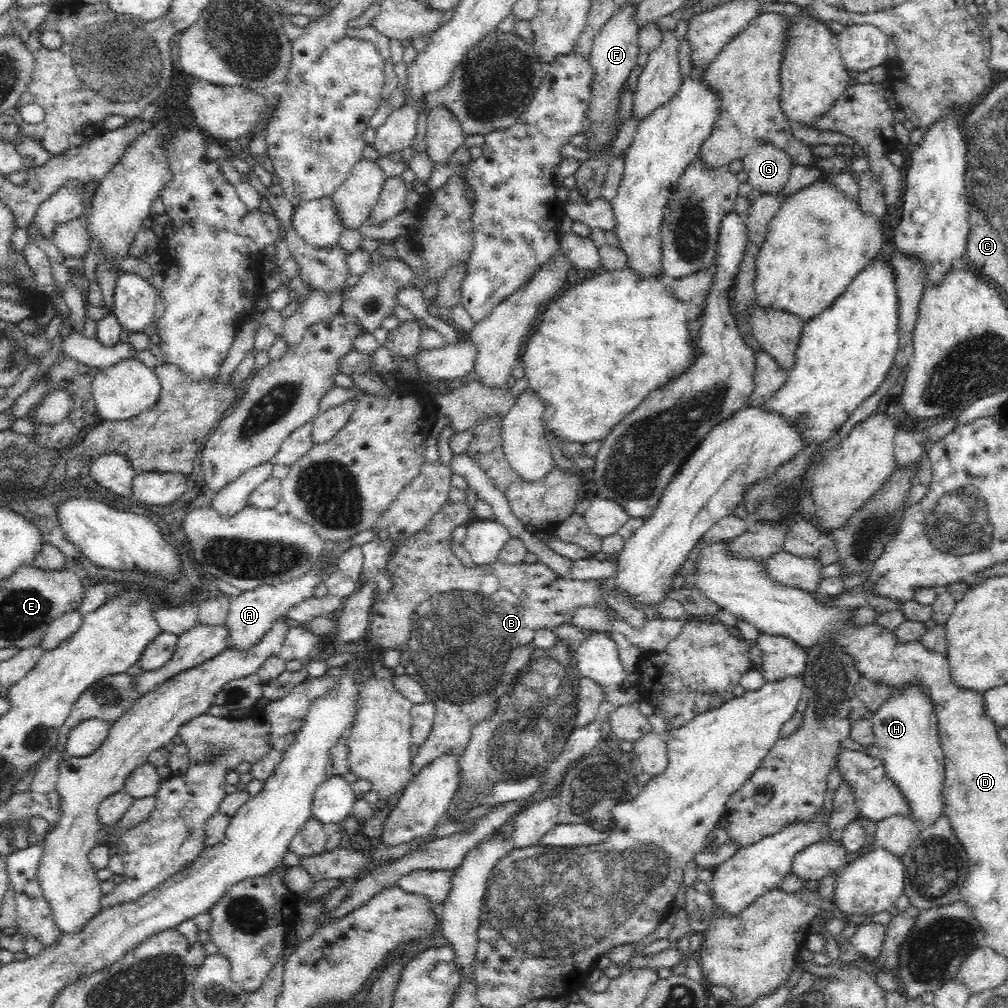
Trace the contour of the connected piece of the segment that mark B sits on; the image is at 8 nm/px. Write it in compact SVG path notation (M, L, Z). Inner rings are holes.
M446 501L430 523L404 540L404 544L391 556L387 565L390 570L384 572L390 572L390 580L394 582L392 592L376 592L374 596L368 639L374 640L384 651L400 651L405 674L422 686L436 707L432 730L425 743L419 746L418 755L412 759L412 776L440 755L462 756L472 727L491 717L497 709L498 696L493 696L494 688L498 686L500 674L504 674L512 650L532 645L537 630L550 629L553 632L555 628L570 625L580 607L602 608L607 605L600 582L563 579L535 560L532 564L510 565L498 559L488 565L464 566L451 550L451 535L457 526L473 519L472 513L466 503Z

